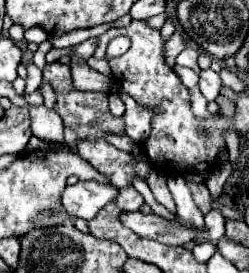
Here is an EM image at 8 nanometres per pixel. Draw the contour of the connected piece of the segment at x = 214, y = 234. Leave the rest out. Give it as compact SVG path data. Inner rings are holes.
M211 210L204 216L205 225L208 229L209 240L217 245L225 235L225 219L219 210Z

